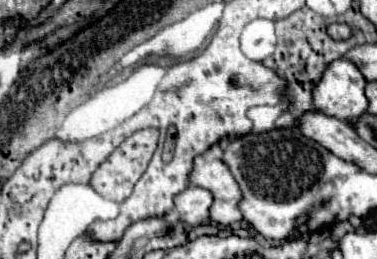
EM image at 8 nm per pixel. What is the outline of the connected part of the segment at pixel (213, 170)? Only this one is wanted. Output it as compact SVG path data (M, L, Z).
M196 156L190 184L206 188L214 194L214 204L210 208L212 220L222 226L230 226L242 220L242 192L236 178L230 174L230 168L222 160L206 160L202 156Z

